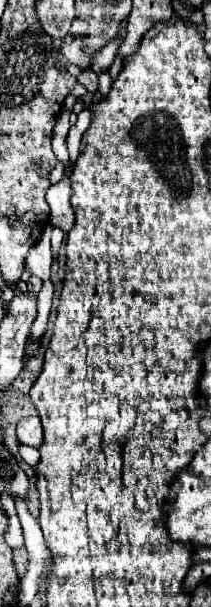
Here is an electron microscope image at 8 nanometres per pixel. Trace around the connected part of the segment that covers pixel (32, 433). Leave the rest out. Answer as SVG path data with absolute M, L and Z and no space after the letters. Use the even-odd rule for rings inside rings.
M29 416L29 418L21 418L17 422L17 438L21 444L39 448L43 444L43 428L41 428L41 420L37 416Z

